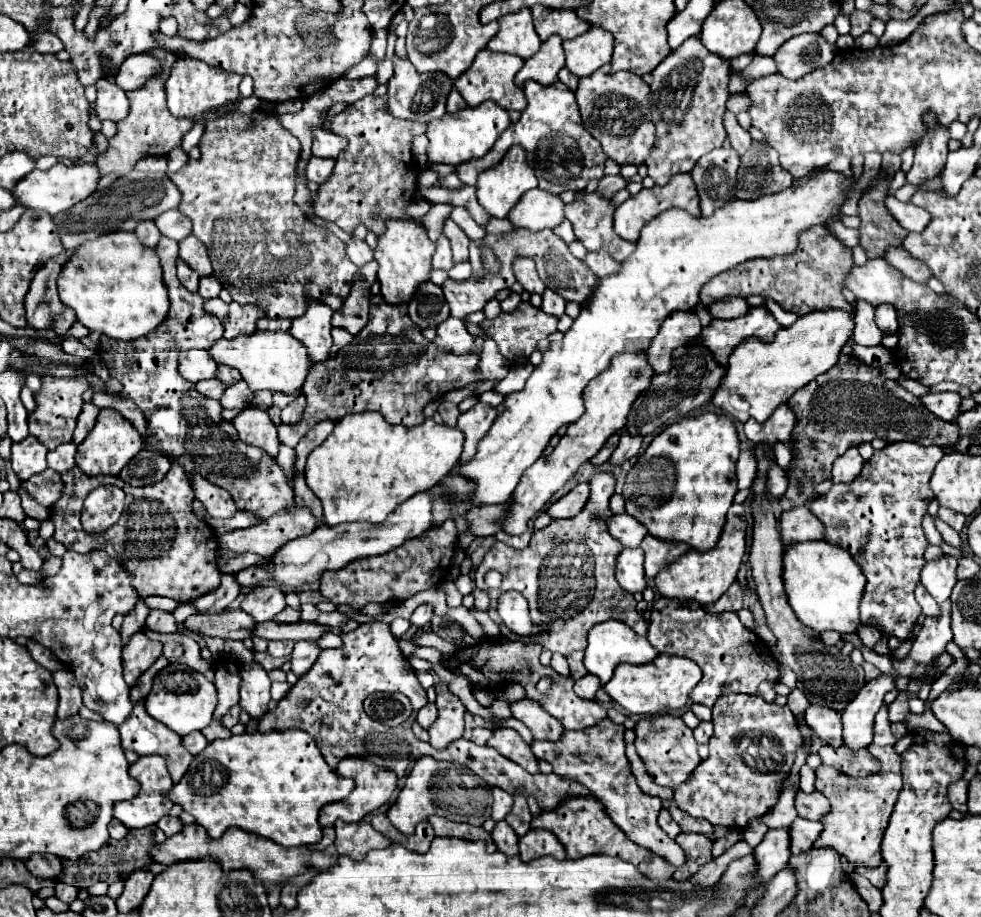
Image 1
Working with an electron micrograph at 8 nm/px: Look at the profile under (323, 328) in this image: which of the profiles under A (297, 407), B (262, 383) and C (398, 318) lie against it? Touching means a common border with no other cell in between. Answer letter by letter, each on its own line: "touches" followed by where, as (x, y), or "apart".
A: apart
B: touches (303, 345)
C: touches (323, 360)

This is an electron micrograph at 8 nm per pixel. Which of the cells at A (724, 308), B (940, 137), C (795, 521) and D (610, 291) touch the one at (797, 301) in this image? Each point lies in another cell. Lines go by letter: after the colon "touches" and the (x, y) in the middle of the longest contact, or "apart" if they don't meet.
A: touches (726, 297)
B: apart
C: apart
D: touches (758, 257)

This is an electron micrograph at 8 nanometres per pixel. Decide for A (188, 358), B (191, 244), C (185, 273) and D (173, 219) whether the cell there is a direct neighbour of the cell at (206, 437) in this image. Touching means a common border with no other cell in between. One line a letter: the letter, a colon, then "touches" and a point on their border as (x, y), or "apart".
A: touches (179, 370)
B: touches (178, 248)
C: touches (179, 278)
D: touches (170, 238)

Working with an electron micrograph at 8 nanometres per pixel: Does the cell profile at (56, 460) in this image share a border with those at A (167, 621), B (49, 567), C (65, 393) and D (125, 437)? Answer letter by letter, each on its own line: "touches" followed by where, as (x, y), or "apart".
A: apart
B: apart
C: touches (60, 445)
D: touches (74, 457)

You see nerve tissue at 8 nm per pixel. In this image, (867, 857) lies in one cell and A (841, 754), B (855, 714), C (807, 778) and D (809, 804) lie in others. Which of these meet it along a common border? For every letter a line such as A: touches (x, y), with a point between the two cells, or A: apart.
A: touches (857, 776)
B: touches (872, 729)
C: touches (814, 781)
D: touches (828, 802)

